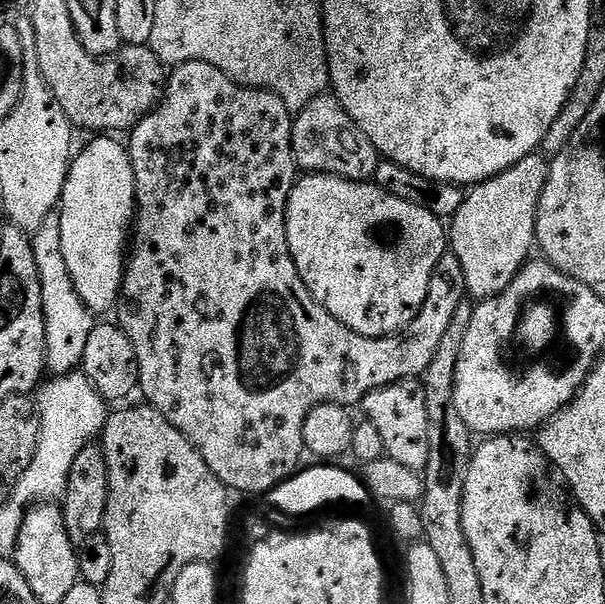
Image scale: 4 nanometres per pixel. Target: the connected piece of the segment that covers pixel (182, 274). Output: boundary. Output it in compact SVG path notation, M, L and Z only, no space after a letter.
M182 62L170 71L159 105L150 114L146 114L129 134L136 211L133 219L133 241L125 258L123 287L119 291L117 325L125 332L125 336L129 336L135 349L135 357L139 360L137 386L140 391L143 389L144 396L148 398L144 399L152 410L195 445L195 451L231 492L236 489L262 490L290 470L295 464L296 454L299 454L299 446L303 443L305 420L309 412L313 412L313 408L330 405L351 408L354 407L354 402L355 405L362 403L366 394L422 376L433 360L441 336L448 331L457 306L465 302L467 294L460 261L455 254L448 252L438 261L437 268L430 277L429 292L421 312L411 321L405 332L388 335L386 338L366 338L345 328L333 316L329 316L324 306L318 306L299 278L287 243L287 201L297 181L297 167L291 154L292 121L292 111L270 90L240 86L232 78L213 68L213 64Z

